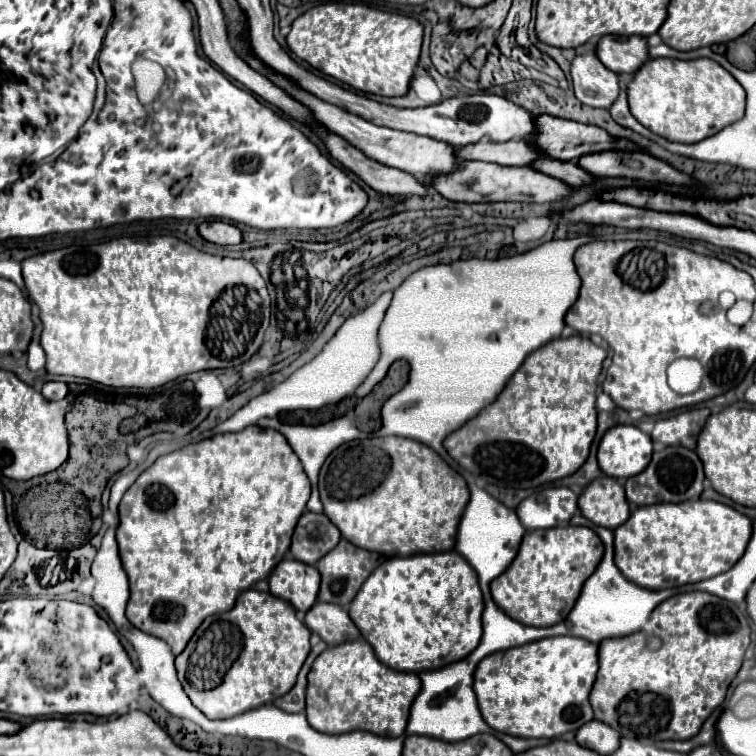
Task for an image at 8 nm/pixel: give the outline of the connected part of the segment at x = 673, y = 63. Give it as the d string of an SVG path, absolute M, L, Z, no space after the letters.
M651 58L645 62L627 86L631 114L651 132L683 142L695 144L737 122L745 114L745 90L735 76L711 58L673 60Z

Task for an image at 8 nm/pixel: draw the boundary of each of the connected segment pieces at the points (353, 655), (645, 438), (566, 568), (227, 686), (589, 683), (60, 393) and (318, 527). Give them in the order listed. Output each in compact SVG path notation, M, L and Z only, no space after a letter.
M363 640L327 648L313 664L307 686L307 722L317 732L343 734L367 730L379 736L401 736L409 720L409 708L421 690L413 672L397 672L377 660L373 648Z
M613 426L601 440L597 460L611 478L631 478L641 474L651 462L651 436L635 426Z
M559 526L555 530L527 532L517 558L499 578L491 582L491 594L499 608L527 626L553 626L573 610L585 580L603 558L603 542L583 526Z
M247 590L237 598L237 604L233 612L225 612L219 616L209 616L193 634L187 648L177 656L177 674L179 680L191 698L191 702L211 720L231 718L241 712L259 708L267 702L273 702L279 692L287 694L291 686L295 684L295 678L309 654L309 628L297 620L295 608L269 594L269 592L257 592Z
M575 636L543 638L483 658L475 670L475 694L483 720L511 736L555 738L593 720L589 692L597 678L599 646Z
M47 382L41 392L43 392L43 396L47 400L63 400L67 396L67 384L63 384L63 382Z
M305 512L293 534L291 554L305 564L317 564L327 552L331 552L341 540L339 528L325 516Z

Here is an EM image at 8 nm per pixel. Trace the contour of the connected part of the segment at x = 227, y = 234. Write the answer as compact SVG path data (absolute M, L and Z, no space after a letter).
M213 220L213 222L201 222L197 224L197 230L203 240L215 242L215 244L239 244L241 242L241 230L229 222Z

